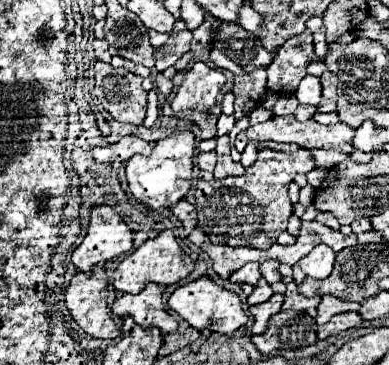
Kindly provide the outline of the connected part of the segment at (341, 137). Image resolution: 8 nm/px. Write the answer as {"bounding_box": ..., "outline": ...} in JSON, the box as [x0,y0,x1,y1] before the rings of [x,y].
{"bounding_box":[248,117,350,153],"outline":[[[272,117],[256,127],[248,129],[248,139],[256,141],[280,141],[296,143],[300,147],[318,147],[318,149],[340,149],[350,153],[350,127],[346,123],[320,125],[314,119],[300,123],[296,117]]]}

